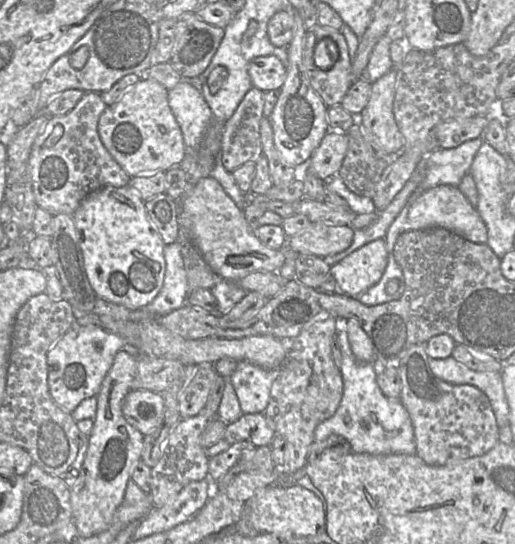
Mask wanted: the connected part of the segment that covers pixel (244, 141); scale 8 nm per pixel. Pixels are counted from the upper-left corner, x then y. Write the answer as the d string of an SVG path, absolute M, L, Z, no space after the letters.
M253 86L228 120L212 116L201 142L197 147L186 150L186 155L180 164L189 189L201 179L210 177L217 161L220 161L226 171L231 173L246 162L256 162L263 155L260 136L263 109L264 92Z

